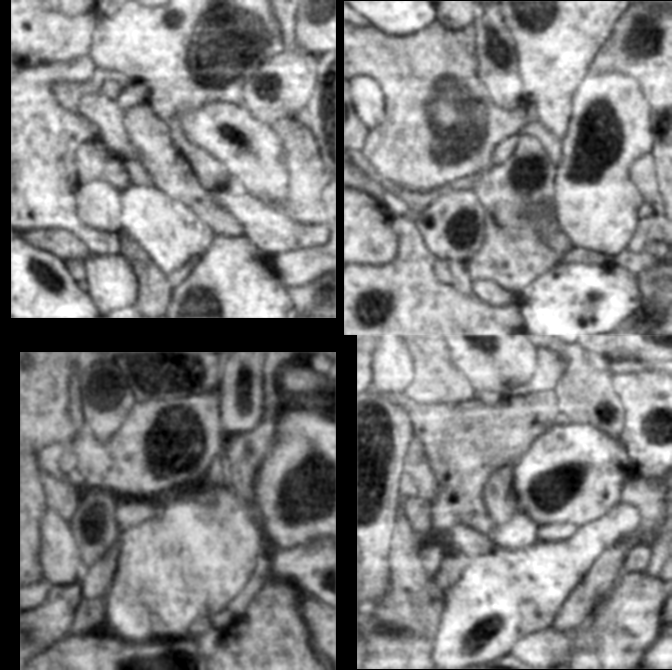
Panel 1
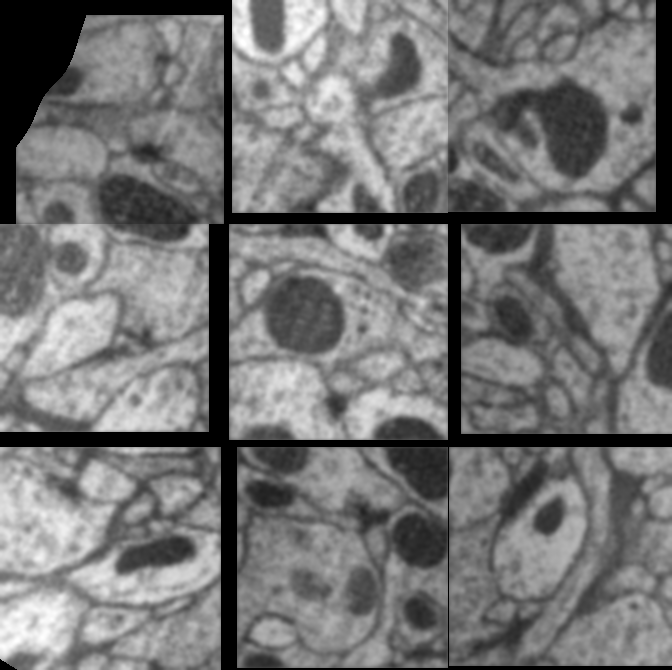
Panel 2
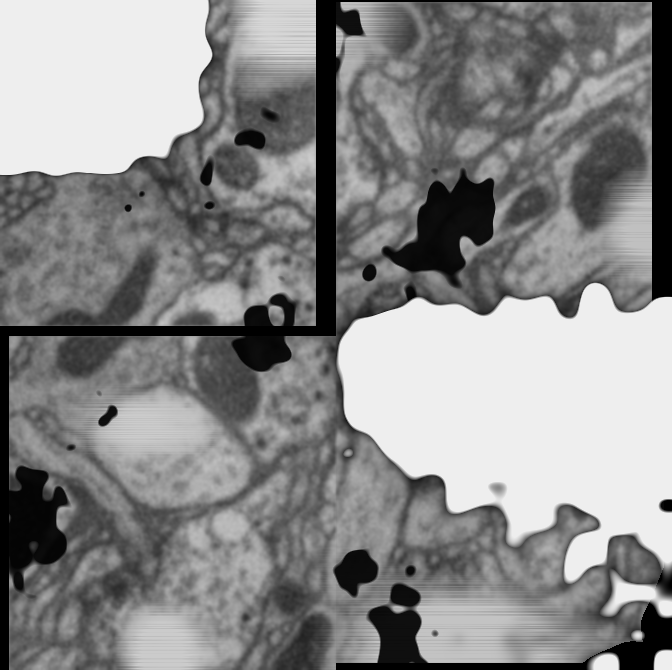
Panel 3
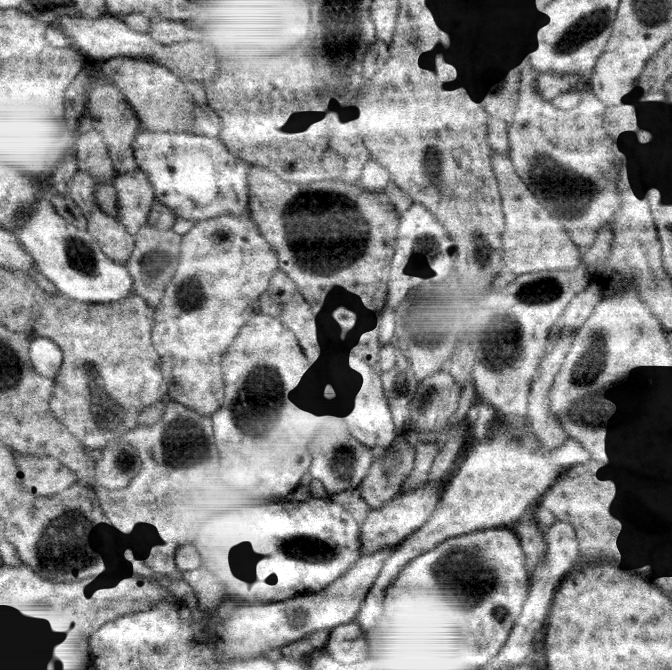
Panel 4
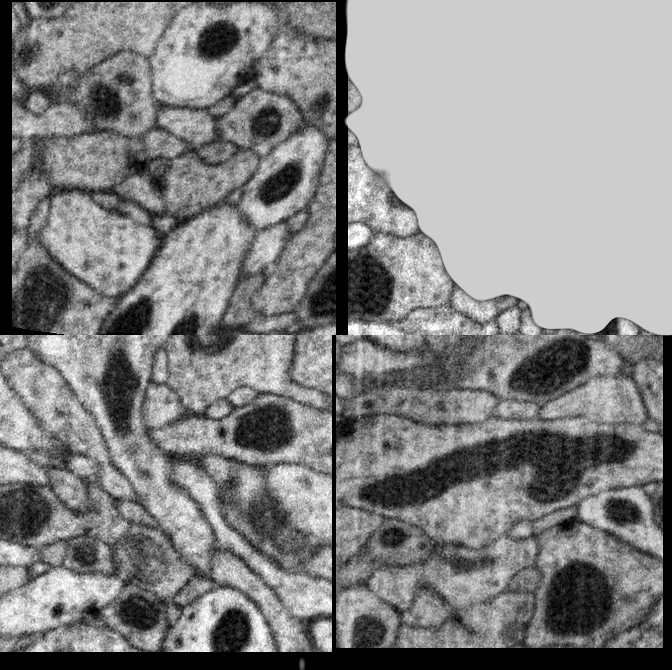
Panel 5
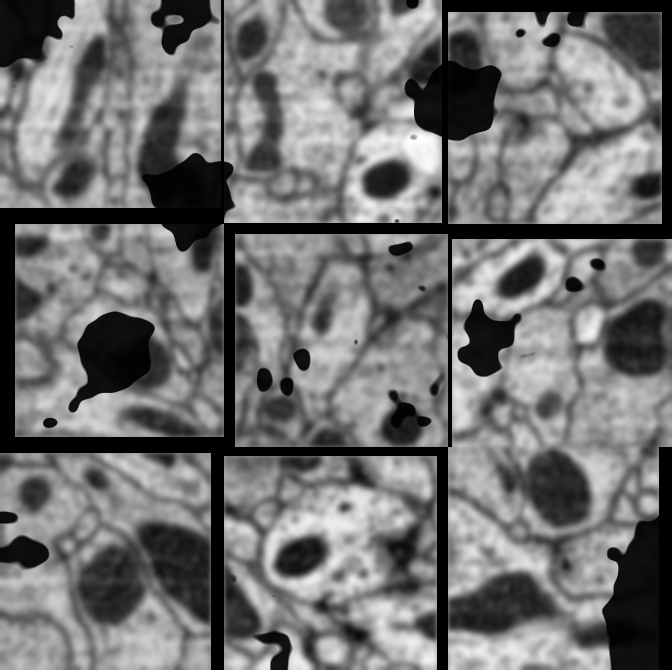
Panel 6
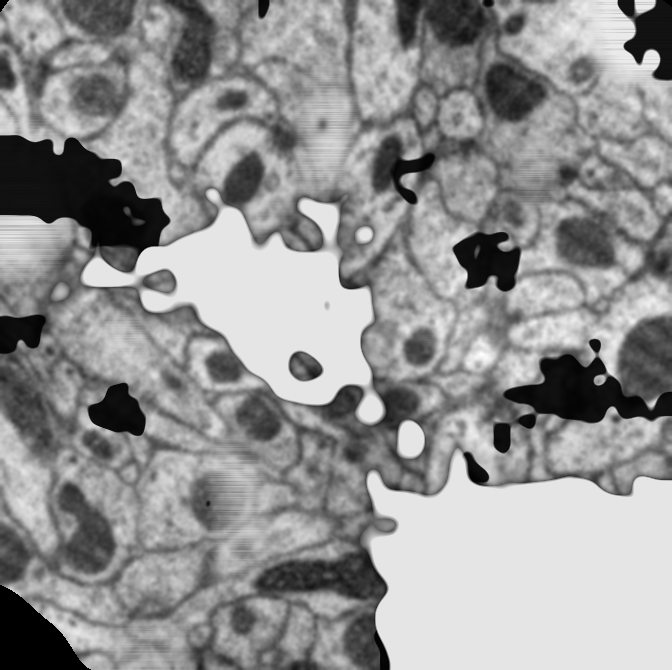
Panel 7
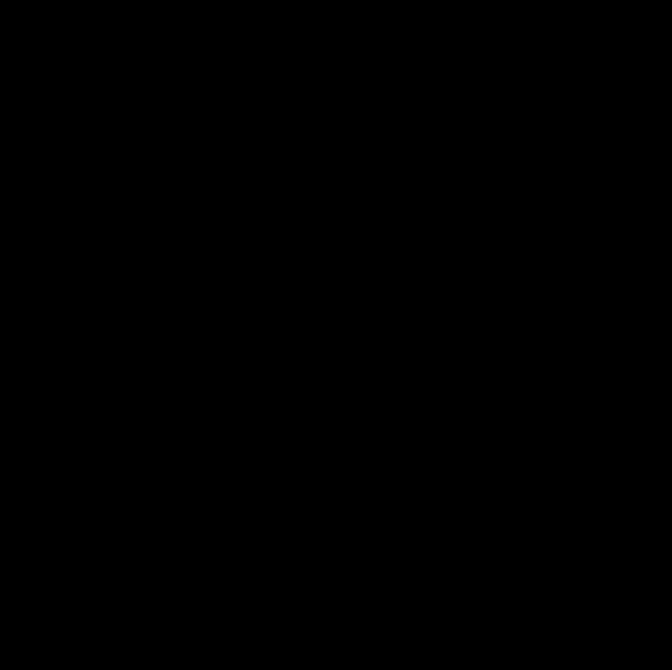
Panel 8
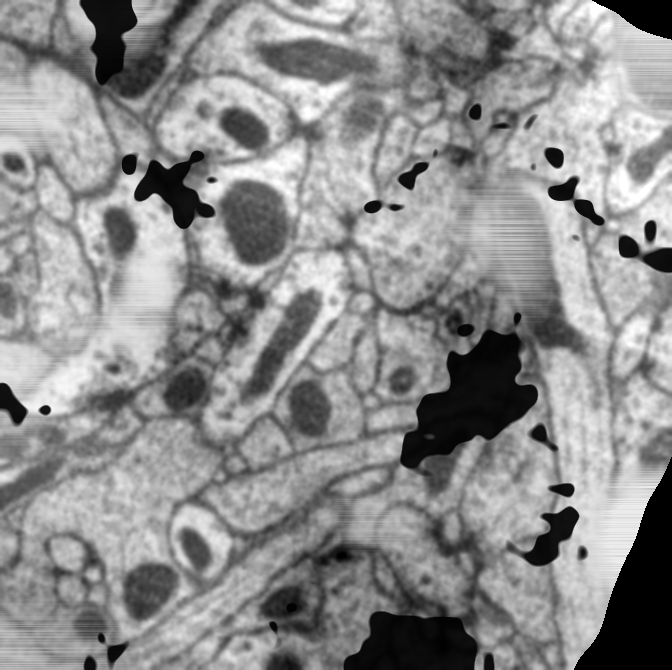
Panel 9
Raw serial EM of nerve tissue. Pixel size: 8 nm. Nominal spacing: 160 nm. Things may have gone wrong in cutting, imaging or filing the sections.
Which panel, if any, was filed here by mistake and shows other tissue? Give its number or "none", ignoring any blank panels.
3

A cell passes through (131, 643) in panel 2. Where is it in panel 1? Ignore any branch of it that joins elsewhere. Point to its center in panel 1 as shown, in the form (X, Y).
(440, 125)

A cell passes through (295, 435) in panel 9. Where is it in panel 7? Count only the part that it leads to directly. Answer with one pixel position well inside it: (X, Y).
(310, 476)

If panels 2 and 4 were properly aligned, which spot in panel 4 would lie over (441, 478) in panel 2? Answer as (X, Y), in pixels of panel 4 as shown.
(258, 427)

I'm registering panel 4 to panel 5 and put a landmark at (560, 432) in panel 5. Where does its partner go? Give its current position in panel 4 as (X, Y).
(486, 195)

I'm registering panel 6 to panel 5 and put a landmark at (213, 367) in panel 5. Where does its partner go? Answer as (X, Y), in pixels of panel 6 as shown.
(47, 521)

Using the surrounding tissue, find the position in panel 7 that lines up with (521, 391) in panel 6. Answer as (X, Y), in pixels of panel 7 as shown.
(477, 214)

